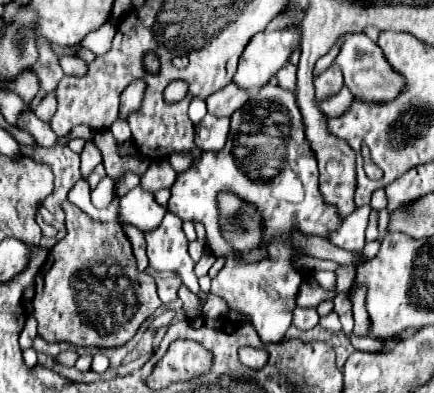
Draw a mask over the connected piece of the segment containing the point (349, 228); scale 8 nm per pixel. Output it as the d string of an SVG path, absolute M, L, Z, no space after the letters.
M369 205L357 207L351 215L343 219L339 233L335 233L335 237L329 237L329 241L333 241L335 245L341 245L343 249L361 251L365 245L365 229L369 223L369 213L371 213Z

